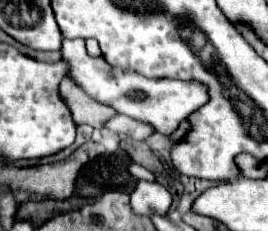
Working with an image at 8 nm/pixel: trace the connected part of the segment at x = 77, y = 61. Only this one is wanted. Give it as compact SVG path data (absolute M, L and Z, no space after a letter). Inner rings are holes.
M64 39L62 41L62 59L70 65L70 77L80 85L90 97L100 103L114 107L118 113L138 119L142 123L150 123L158 133L172 135L180 121L184 121L190 113L206 105L208 87L200 81L180 81L180 79L148 79L138 73L128 73L118 67L106 65L102 57L90 57L86 53L86 45L82 39Z

